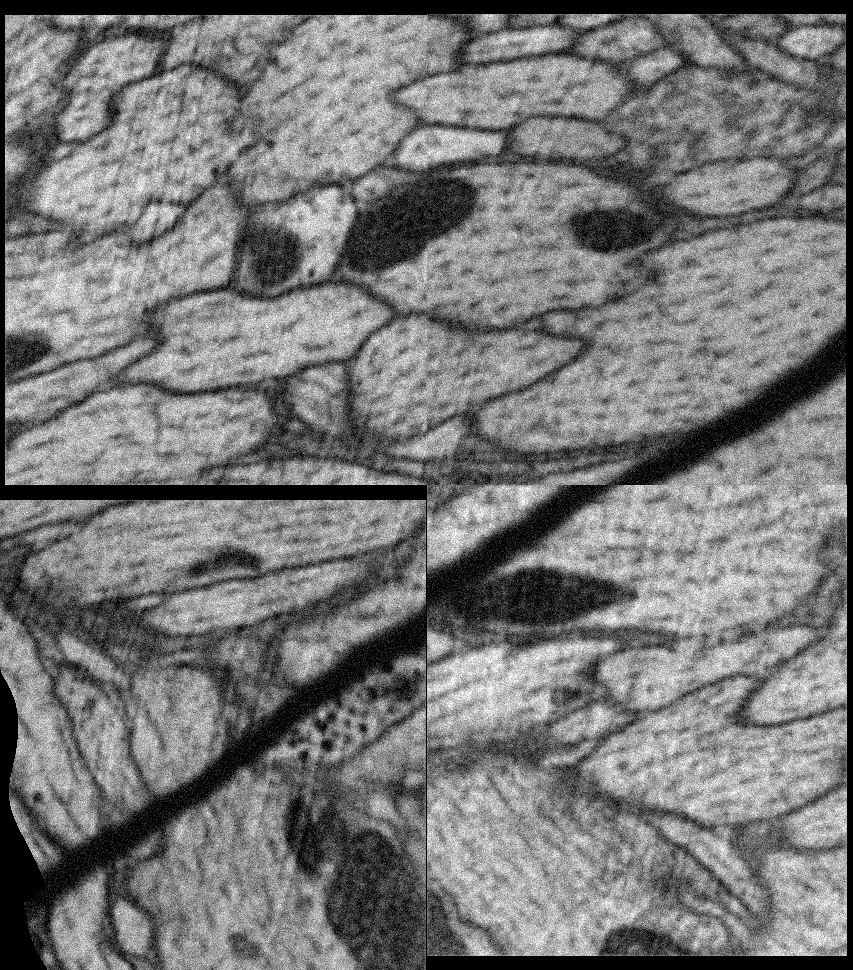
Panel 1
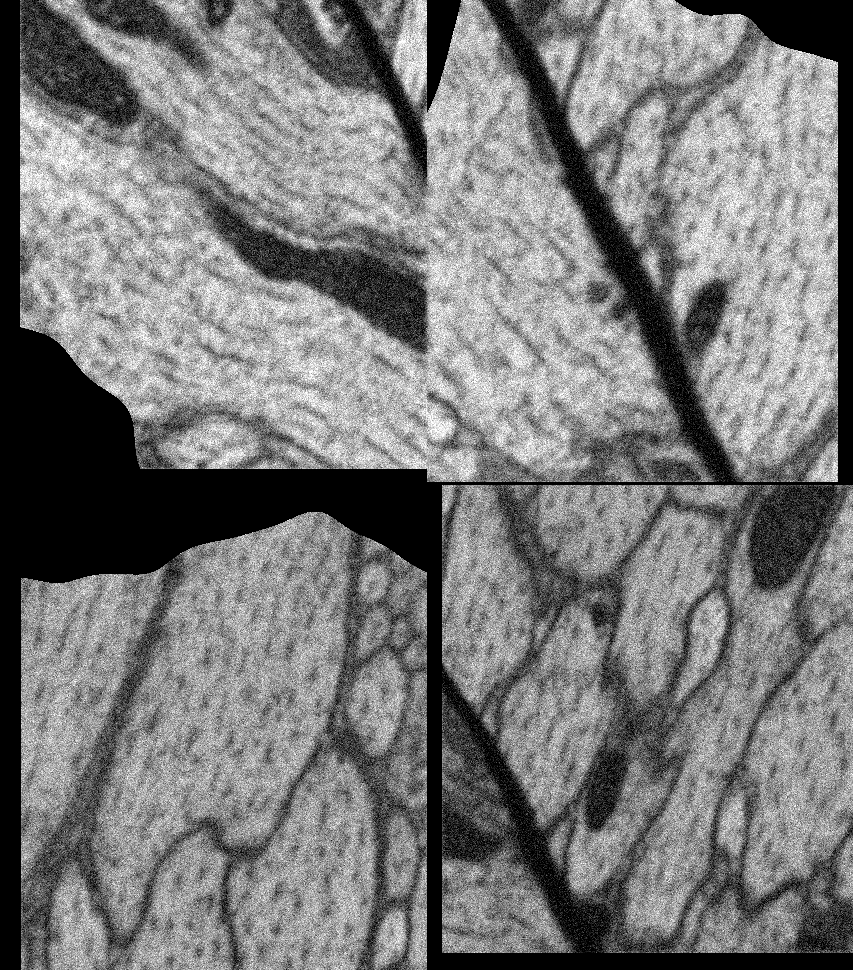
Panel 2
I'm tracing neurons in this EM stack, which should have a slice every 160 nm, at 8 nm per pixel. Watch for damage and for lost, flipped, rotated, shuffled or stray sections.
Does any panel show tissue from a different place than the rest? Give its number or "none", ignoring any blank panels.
none

